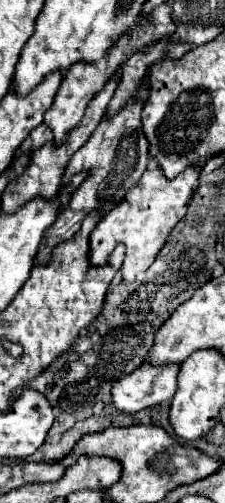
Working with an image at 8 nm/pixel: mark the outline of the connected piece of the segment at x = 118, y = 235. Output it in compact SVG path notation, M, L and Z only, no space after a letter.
M152 168L146 170L140 178L140 182L126 192L122 202L114 206L106 216L100 218L96 228L90 234L90 262L94 266L100 266L106 262L110 252L118 242L126 244L126 258L124 258L124 270L122 276L126 282L134 282L138 272L146 272L154 258L158 256L160 248L164 246L170 230L186 216L188 202L192 194L198 188L198 176L200 168L186 168L182 176L176 176L168 180L162 176L162 168Z

